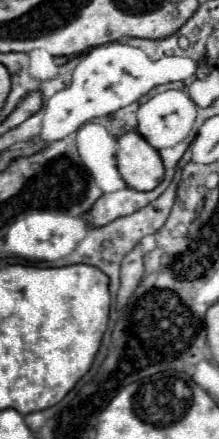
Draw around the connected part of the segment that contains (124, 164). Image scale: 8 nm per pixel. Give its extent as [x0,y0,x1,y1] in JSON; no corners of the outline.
[116,131,164,191]

